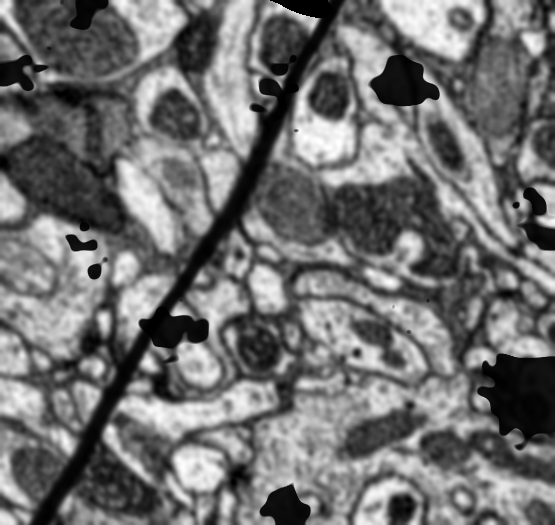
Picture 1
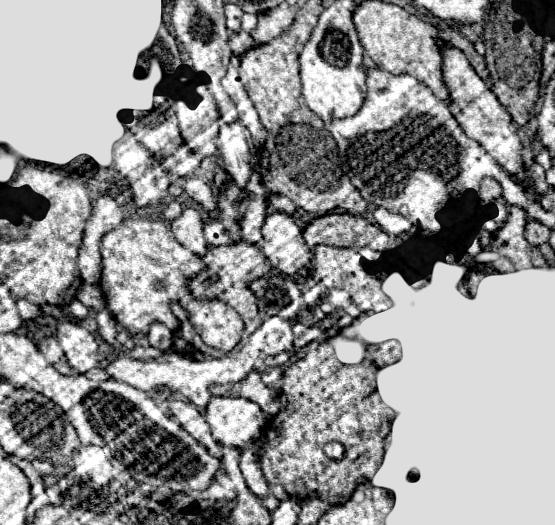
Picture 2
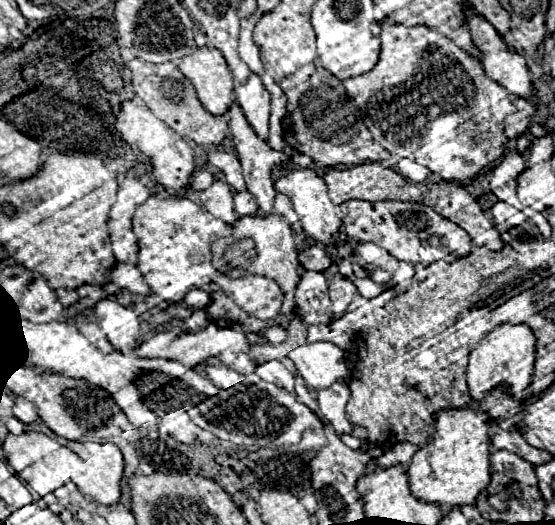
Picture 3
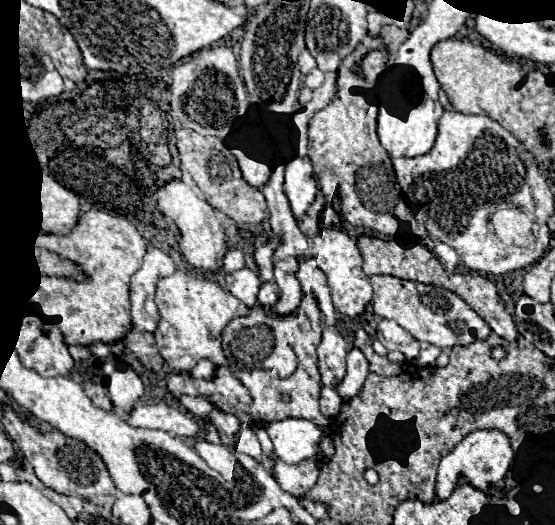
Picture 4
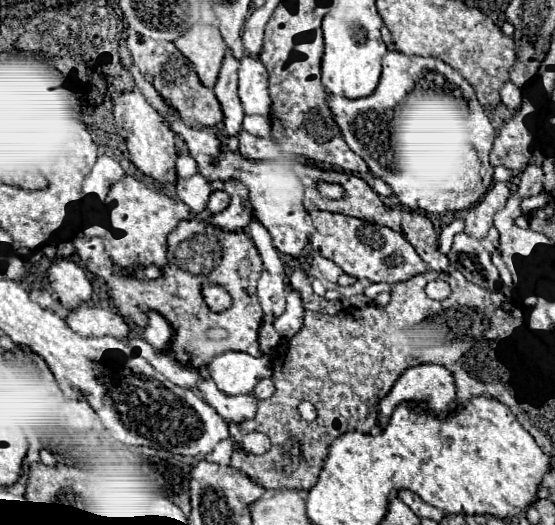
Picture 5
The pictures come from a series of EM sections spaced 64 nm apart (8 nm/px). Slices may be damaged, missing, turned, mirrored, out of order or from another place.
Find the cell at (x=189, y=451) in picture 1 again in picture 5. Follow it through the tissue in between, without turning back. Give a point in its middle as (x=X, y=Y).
(x=236, y=373)

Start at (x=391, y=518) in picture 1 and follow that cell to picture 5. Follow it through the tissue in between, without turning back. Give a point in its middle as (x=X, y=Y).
(x=433, y=386)

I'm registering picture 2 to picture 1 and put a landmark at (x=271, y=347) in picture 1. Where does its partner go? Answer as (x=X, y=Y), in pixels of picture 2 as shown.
(x=289, y=298)

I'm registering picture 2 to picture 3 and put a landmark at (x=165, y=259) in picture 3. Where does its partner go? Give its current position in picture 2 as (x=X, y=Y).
(x=131, y=282)

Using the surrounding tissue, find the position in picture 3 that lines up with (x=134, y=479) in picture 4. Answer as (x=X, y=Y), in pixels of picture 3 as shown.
(x=144, y=410)

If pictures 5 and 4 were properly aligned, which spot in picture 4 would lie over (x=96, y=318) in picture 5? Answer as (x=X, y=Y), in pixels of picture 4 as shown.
(x=149, y=412)

